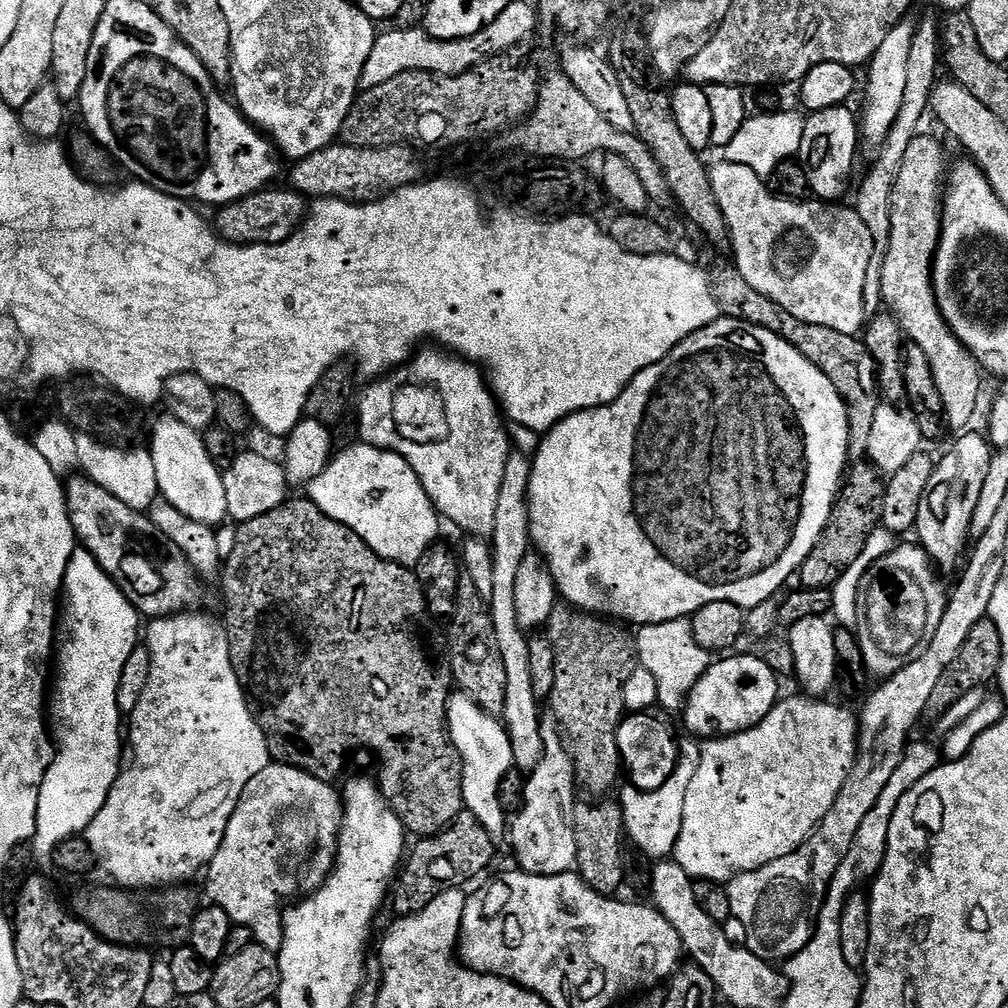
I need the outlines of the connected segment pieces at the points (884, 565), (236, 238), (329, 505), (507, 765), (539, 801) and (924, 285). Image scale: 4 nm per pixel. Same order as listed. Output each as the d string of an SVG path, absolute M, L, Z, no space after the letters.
M902 543L896 546L892 552L882 557L880 561L873 564L870 571L863 577L857 598L857 622L854 627L856 641L860 644L860 653L864 659L864 667L868 669L873 677L887 678L910 666L934 642L934 634L938 634L938 626L942 621L944 608L948 604L949 597L946 589L940 585L938 577L932 573L934 561L919 543Z
M261 190L253 196L247 196L241 200L235 200L232 204L223 205L214 219L214 227L217 236L228 244L281 244L286 242L300 228L306 219L306 200L299 192L285 190L285 192L268 192L272 190Z
M356 442L353 448L348 448L345 452L337 451L325 466L324 472L307 485L306 492L326 515L354 530L354 534L358 534L358 538L362 538L362 542L366 542L370 550L395 564L415 566L424 557L424 553L437 543L438 513L432 506L432 499L426 494L418 474L414 474L406 458L393 452L383 452L381 448Z
M459 690L448 697L448 733L458 750L460 761L464 763L462 794L465 809L482 822L493 838L500 838L506 832L506 813L499 804L499 787L507 772L514 768L508 733L497 717L483 712L466 693Z
M544 718L542 730L542 758L538 766L527 773L524 786L524 802L510 820L512 852L516 855L519 871L535 876L553 876L570 872L576 866L576 835L574 834L575 811L578 807L575 762L569 752L565 737L557 721Z
M919 134L915 136L910 146L906 149L906 156L902 160L902 166L898 173L897 181L894 182L892 197L890 198L890 230L889 230L889 250L886 253L885 266L882 269L882 294L883 307L895 316L900 328L904 331L905 337L911 343L922 346L922 351L926 353L926 358L930 358L930 368L934 370L934 382L938 386L938 394L942 398L942 406L944 407L944 419L947 427L956 431L956 434L968 434L973 431L972 423L976 420L976 415L980 412L980 376L982 377L982 369L979 362L965 350L958 342L958 338L948 328L947 322L942 318L940 308L936 304L936 293L932 291L932 262L936 255L936 250L940 246L940 213L942 211L942 181L946 176L946 164L944 168L944 148L932 136Z

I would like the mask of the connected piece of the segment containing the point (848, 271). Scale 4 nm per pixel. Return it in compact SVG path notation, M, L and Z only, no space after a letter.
M727 162L712 164L712 185L714 198L722 206L726 218L730 252L736 255L734 267L758 290L766 294L782 310L790 310L794 318L810 322L814 326L830 326L838 334L860 336L866 327L866 313L863 306L866 272L870 258L875 254L871 231L862 222L855 207L839 208L836 202L801 202L785 200L776 195L767 183L750 166L738 166Z

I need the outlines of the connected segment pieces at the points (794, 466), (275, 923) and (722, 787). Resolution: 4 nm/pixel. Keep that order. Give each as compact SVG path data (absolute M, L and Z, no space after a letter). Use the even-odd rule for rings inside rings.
M721 315L710 326L687 336L678 347L670 350L670 354L666 354L666 358L654 362L654 366L646 366L646 370L642 370L624 387L622 394L613 404L603 404L601 408L575 412L560 424L555 424L547 432L541 439L540 449L534 454L532 460L532 478L528 487L528 535L540 555L548 561L548 569L556 583L557 593L579 611L599 614L616 622L627 622L629 625L643 626L691 617L692 613L697 612L698 609L710 602L734 602L738 607L749 610L758 606L759 603L773 599L777 595L775 592L791 576L793 579L799 573L802 562L806 562L810 550L814 550L818 538L823 534L828 521L832 519L832 508L836 504L836 497L840 494L842 481L850 464L848 459L848 430L848 407L844 405L839 387L818 365L815 365L810 358L804 357L793 344L786 342L778 334L774 334L770 330L762 330L762 326L754 326L750 322L742 322Z
M269 762L269 764L268 764L268 765L267 765L267 766L266 766L266 770L262 770L262 774L254 774L254 778L250 778L250 782L246 782L246 790L242 790L242 798L241 798L241 799L240 799L240 806L239 806L239 807L238 807L238 808L236 808L236 809L235 809L235 810L234 810L234 814L233 814L233 815L232 815L232 817L231 817L231 818L230 818L230 822L229 822L229 823L228 823L228 825L227 825L227 826L226 826L226 834L225 834L225 835L224 835L224 837L223 837L223 838L222 838L222 846L218 846L218 854L214 854L214 858L213 858L213 859L212 859L212 860L211 860L211 862L210 862L210 863L209 863L209 864L208 864L208 867L207 867L207 869L206 869L206 875L208 875L208 896L209 896L209 897L208 897L208 898L207 898L207 899L208 899L208 900L209 900L209 901L211 901L211 903L214 903L214 904L216 904L216 905L217 905L217 906L218 906L218 907L220 907L220 908L221 908L221 909L222 909L222 910L226 910L226 914L227 914L227 915L228 915L228 917L230 917L230 918L231 918L231 920L232 920L232 923L233 923L233 925L236 925L236 926L239 926L239 927L241 927L241 928L245 928L245 929L246 929L246 930L250 930L250 934L251 934L251 935L252 935L252 939L253 939L253 941L255 941L255 943L258 943L258 944L261 944L261 945L262 945L262 946L263 946L263 948L265 948L265 949L266 949L266 950L270 950L270 951L271 951L271 952L275 952L275 953L279 953L279 950L280 950L280 947L281 947L281 946L282 946L282 942L283 942L283 941L284 941L284 912L283 912L283 911L282 911L282 905L281 905L281 904L279 904L279 903L278 903L278 901L277 901L277 900L276 900L276 896L272 896L272 884L264 884L264 876L252 876L252 872L256 872L256 864L260 864L260 860L256 860L256 856L292 856L292 862L298 862L298 864L302 864L302 870L308 870L308 866L310 866L310 864L312 864L312 860L314 860L314 858L318 858L318 856L326 856L326 858L328 858L328 856L330 856L330 858L336 858L336 843L337 843L337 842L338 842L338 838L339 838L339 837L340 837L340 826L341 826L341 823L342 823L342 798L341 798L341 795L340 795L340 794L339 794L339 793L338 793L338 792L337 792L337 789L336 789L336 792L335 792L335 790L334 790L334 789L332 789L332 787L333 787L333 785L332 785L332 784L331 784L331 783L329 783L329 781L326 781L326 780L319 780L319 779L318 779L318 778L314 778L314 777L313 777L313 776L312 776L312 775L311 775L311 774L309 774L309 772L302 772L302 771L300 771L300 769L298 769L298 768L291 768L291 767L290 767L290 766L289 766L289 764L282 764L282 763L279 763L279 762ZM294 804L298 804L298 806L302 806L302 808L300 808L300 810L298 810L298 806L296 806L296 810L294 810L294 808L288 808L288 806L294 806ZM280 812L282 812L282 820L276 820L276 818L278 818L278 814L280 814Z
M803 698L804 700L781 699L770 714L760 724L748 728L744 732L736 732L733 736L717 736L708 738L700 744L701 762L697 773L690 781L689 789L686 790L685 806L682 809L681 833L678 834L677 844L674 851L674 859L686 874L691 876L693 881L711 880L714 884L723 885L732 880L735 876L741 876L743 872L753 872L778 858L786 858L794 850L798 850L807 842L812 831L826 818L830 806L838 798L846 778L856 761L856 734L858 731L858 720L844 708L836 704L823 704L825 701L820 698Z

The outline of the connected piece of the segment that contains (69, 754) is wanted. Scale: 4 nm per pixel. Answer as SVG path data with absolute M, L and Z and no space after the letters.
M78 550L73 556L70 566L64 575L64 587L62 589L63 604L62 611L58 616L56 625L56 634L54 637L54 680L56 676L56 689L50 692L50 735L54 745L54 755L52 764L46 770L46 778L40 787L38 794L38 814L36 815L36 834L32 837L30 843L33 853L37 857L51 857L52 851L58 845L67 840L79 837L81 834L87 833L90 822L98 814L98 810L102 810L102 806L106 802L106 798L110 794L110 790L114 786L114 782L119 778L122 771L122 763L120 764L120 740L122 744L122 713L118 710L118 686L122 678L122 669L126 667L126 662L130 658L130 654L134 654L134 650L138 646L139 638L142 636L142 617L137 612L136 607L122 594L122 590L116 583L107 576L102 570L102 566L98 566L98 562L92 555L83 550Z

